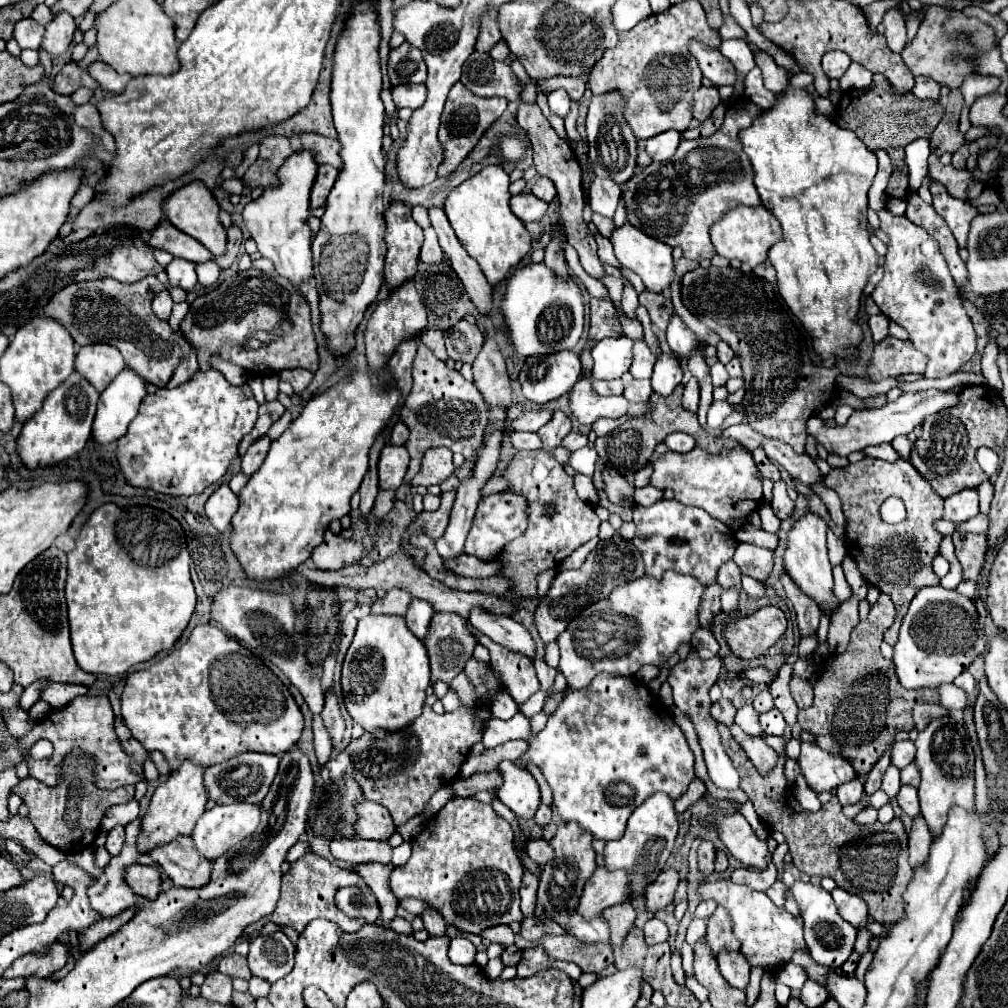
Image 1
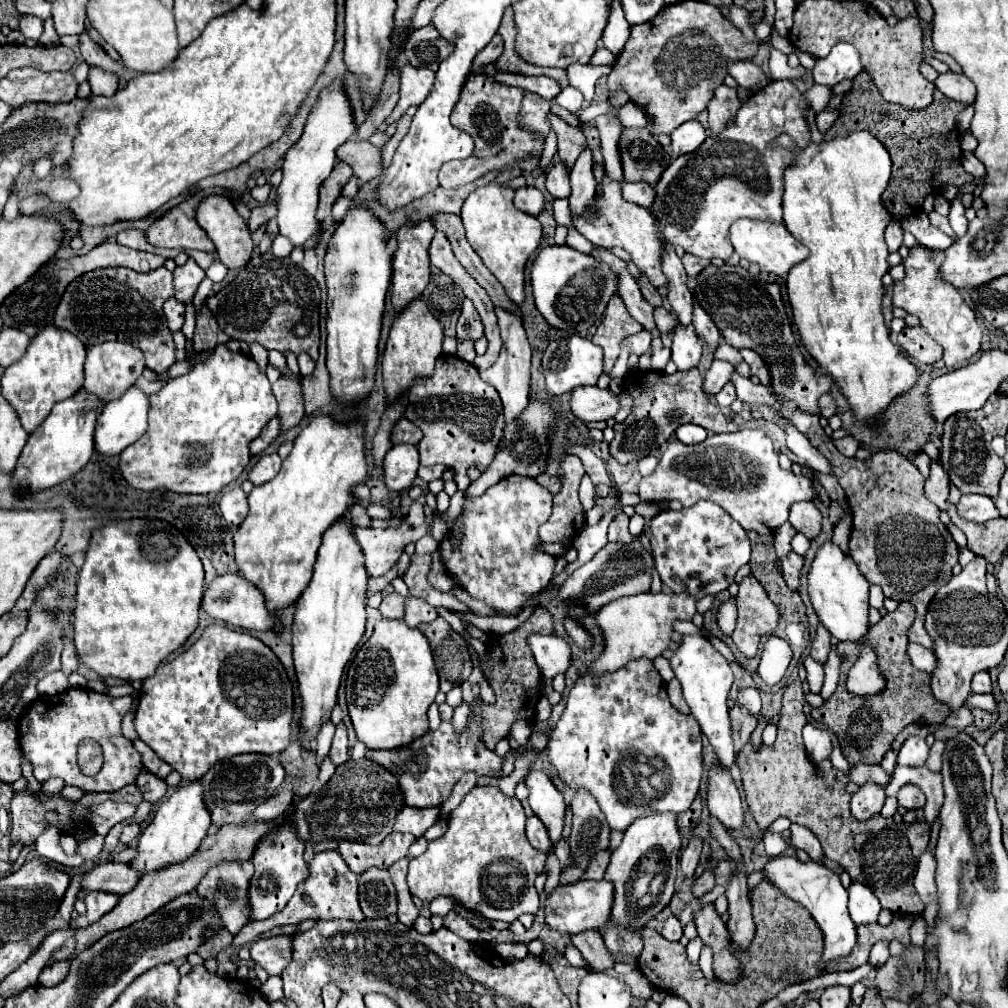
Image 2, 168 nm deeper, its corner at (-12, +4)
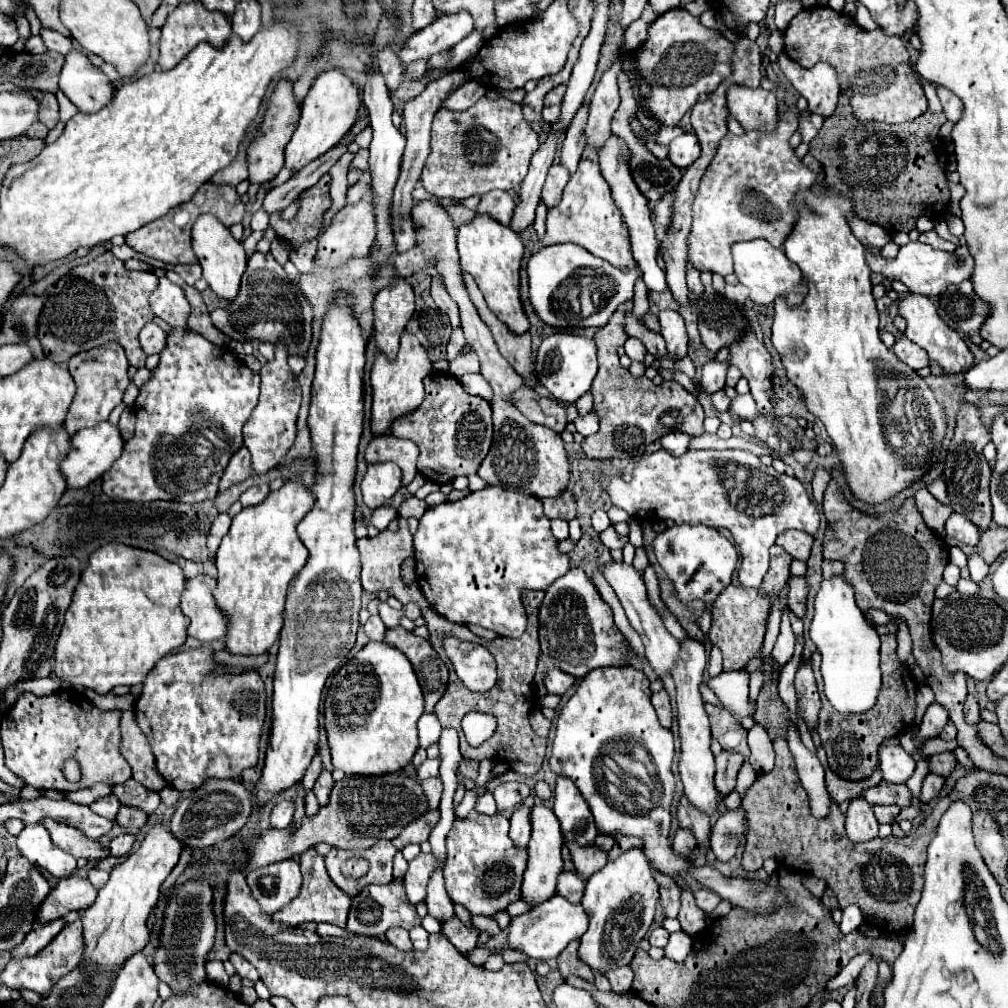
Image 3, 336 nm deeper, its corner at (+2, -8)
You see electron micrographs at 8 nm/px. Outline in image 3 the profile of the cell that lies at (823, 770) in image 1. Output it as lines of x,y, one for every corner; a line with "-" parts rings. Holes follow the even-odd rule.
881,780
877,786
867,788
861,792
861,796
869,802
869,804
899,804
909,806
911,804
911,792
905,784
889,784
885,780

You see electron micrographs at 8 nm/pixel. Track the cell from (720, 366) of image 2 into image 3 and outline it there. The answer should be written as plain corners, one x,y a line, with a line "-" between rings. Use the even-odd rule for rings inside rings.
711,360
703,366
703,376
701,376
701,390
707,394
713,394
725,386
725,372
727,364

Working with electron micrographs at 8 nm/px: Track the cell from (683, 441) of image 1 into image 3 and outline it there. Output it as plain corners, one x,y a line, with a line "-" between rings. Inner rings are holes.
671,432
669,436
663,436
661,438
661,446
669,452
669,454
673,454
673,456
681,456
681,454
685,454
687,450
689,450
689,436
685,436
683,432

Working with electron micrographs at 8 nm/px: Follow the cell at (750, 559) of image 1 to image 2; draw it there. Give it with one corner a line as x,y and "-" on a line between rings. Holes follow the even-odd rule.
791,552
781,564
783,564
783,578
785,578
785,582
787,582
787,586
791,588
791,590
799,590
799,572
801,572
801,568
803,568
803,556
799,556
799,554
795,554
795,552

